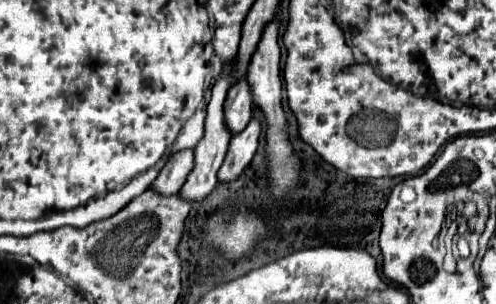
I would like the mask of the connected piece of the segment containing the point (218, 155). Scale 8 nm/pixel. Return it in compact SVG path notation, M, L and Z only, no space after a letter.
M233 63L225 65L221 77L217 79L215 87L213 87L213 95L211 95L211 101L207 105L207 121L205 121L205 137L199 141L199 145L195 147L195 167L193 171L189 173L185 185L181 187L179 191L179 197L183 197L187 203L201 203L207 199L207 195L215 189L217 185L217 171L225 159L225 153L227 153L227 147L229 147L229 139L231 139L231 133L223 121L223 103L225 103L225 97L227 97L227 91L231 87L231 73L233 73Z

